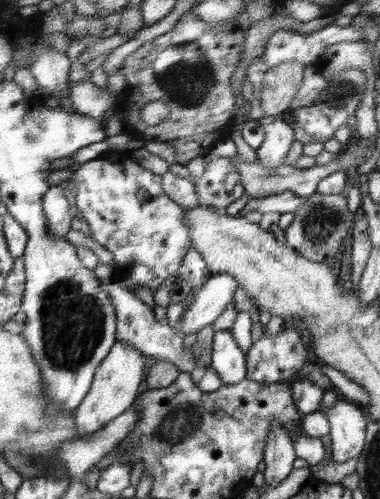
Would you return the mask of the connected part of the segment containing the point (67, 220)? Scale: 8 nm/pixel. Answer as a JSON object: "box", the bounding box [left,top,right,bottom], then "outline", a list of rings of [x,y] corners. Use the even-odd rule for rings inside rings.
{"box":[43,186,77,238],"outline":[[[51,186],[43,196],[43,205],[51,234],[65,238],[77,215],[69,205],[63,189],[61,186]]]}

